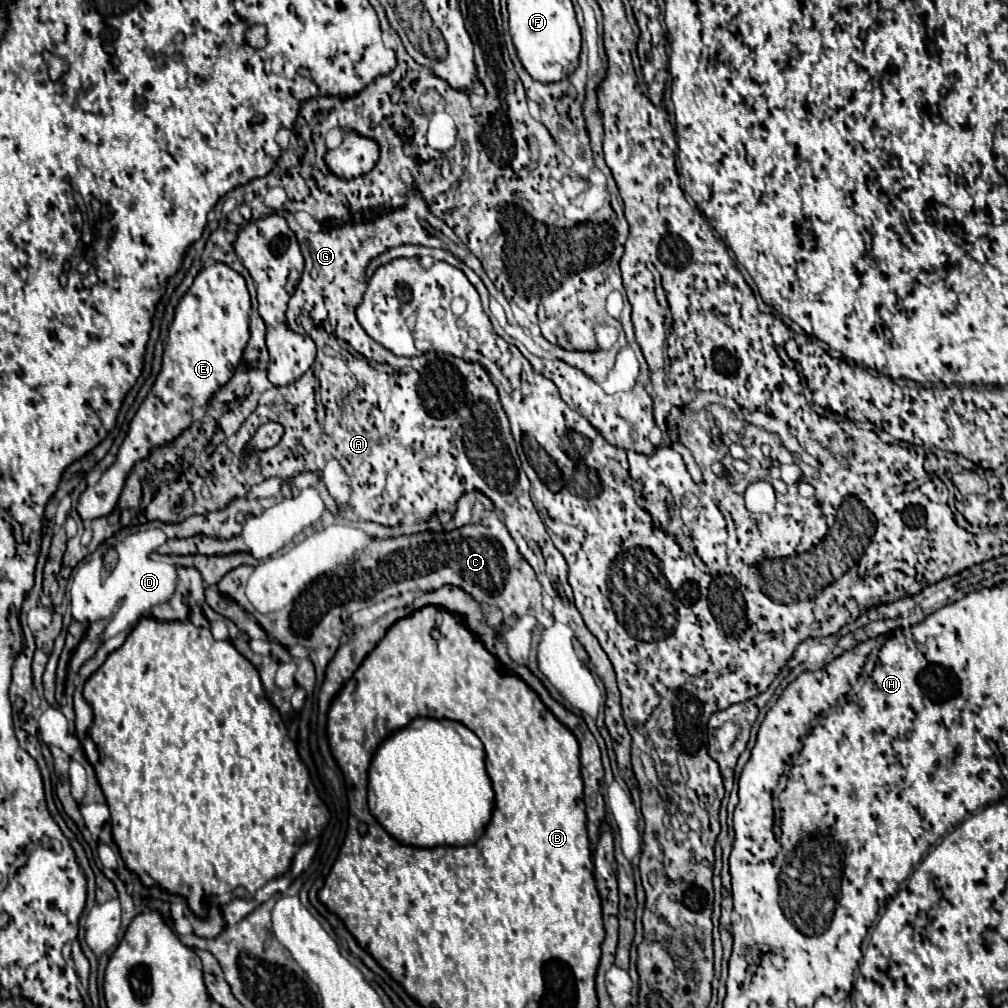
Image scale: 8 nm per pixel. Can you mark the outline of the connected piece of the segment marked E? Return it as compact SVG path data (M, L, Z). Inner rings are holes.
M215 262L195 276L191 288L175 308L161 372L133 416L117 460L103 472L95 486L87 486L77 502L77 512L83 520L107 516L117 504L125 476L131 472L135 462L147 458L151 448L167 444L183 432L191 424L191 408L207 406L213 392L217 392L233 376L249 340L249 312L251 298L239 272L223 262Z

